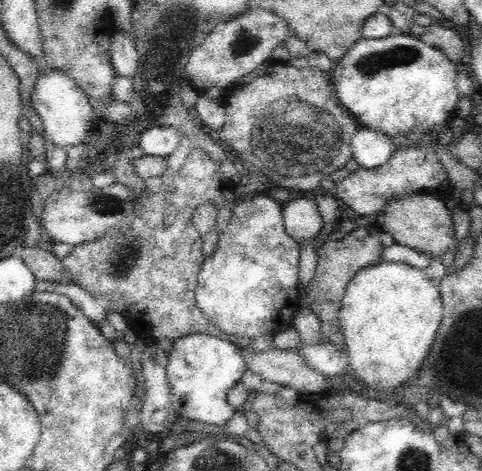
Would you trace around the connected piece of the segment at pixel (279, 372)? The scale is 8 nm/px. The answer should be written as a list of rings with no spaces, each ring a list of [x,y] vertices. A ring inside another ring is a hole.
[[[249,346],[240,348],[240,353],[247,370],[256,372],[266,382],[290,386],[300,396],[324,393],[326,388],[327,391],[331,388],[329,378],[308,366],[296,348],[258,352]]]

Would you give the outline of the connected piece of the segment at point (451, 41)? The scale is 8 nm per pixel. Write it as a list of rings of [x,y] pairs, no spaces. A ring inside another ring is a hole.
[[[434,23],[425,27],[424,31],[418,35],[426,44],[432,45],[438,50],[444,51],[446,56],[454,62],[460,62],[464,56],[464,44],[462,38],[458,36],[456,30],[444,24]]]

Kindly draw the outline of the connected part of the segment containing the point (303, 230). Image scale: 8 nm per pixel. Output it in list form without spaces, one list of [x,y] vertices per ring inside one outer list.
[[[296,198],[282,203],[283,223],[288,235],[300,246],[314,238],[323,226],[319,208],[314,199]]]

